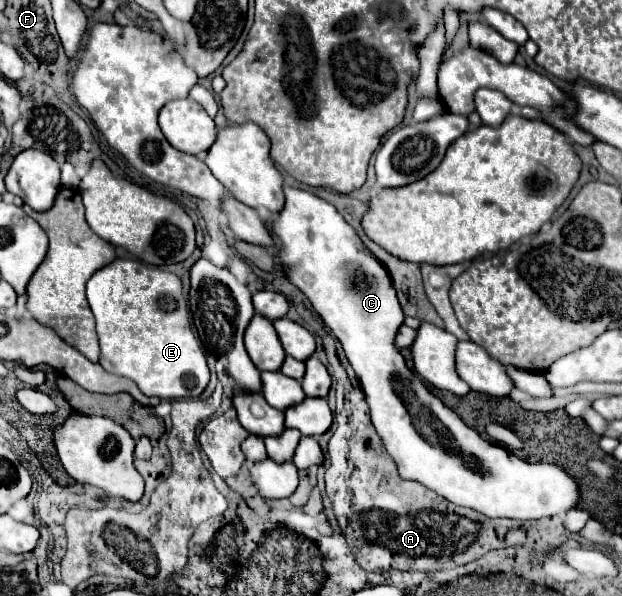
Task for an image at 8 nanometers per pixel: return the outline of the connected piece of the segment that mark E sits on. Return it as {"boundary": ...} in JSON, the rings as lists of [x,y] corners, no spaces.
{"boundary":[[[114,259],[110,265],[98,269],[86,287],[90,309],[96,317],[96,331],[100,341],[100,365],[114,375],[132,379],[140,391],[148,397],[160,399],[192,399],[198,397],[210,379],[206,355],[200,347],[200,339],[192,331],[190,313],[182,295],[182,281],[178,275],[142,263],[138,259]]]}

